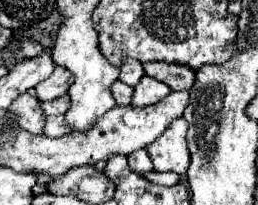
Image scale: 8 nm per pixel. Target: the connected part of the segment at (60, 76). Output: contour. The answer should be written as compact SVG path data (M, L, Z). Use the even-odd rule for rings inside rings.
M56 66L52 76L36 86L36 96L42 102L44 100L54 100L58 96L64 96L68 92L68 88L72 86L72 82L74 82L72 72L66 70L64 66Z

